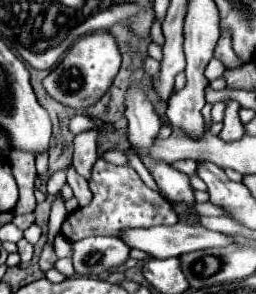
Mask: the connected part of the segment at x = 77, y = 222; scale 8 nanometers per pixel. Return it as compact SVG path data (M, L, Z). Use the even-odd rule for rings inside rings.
M100 158L94 164L90 188L94 194L92 204L88 204L88 208L78 208L76 212L68 214L66 222L62 224L62 234L70 242L76 242L88 236L116 236L120 228L150 228L158 224L178 222L176 214L170 210L170 204L162 200L156 194L156 190L148 188L138 176L138 172L130 166L116 166Z

